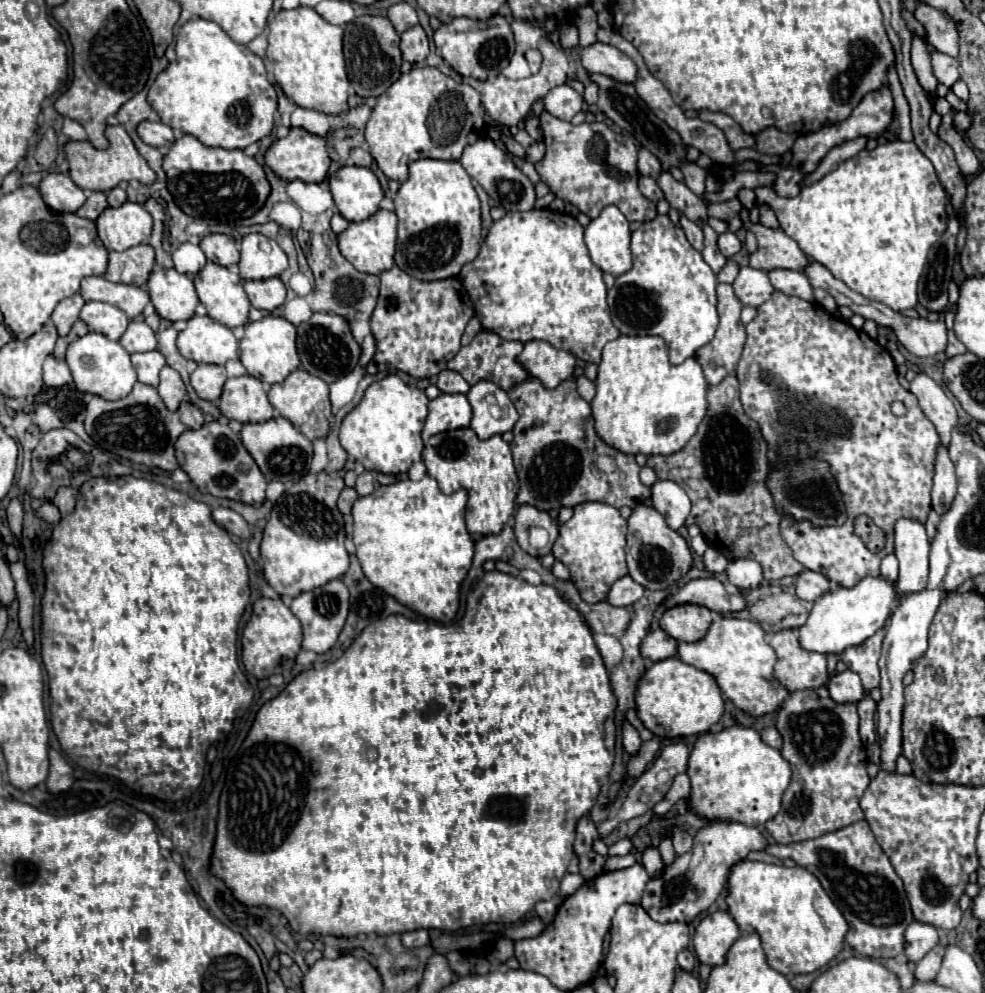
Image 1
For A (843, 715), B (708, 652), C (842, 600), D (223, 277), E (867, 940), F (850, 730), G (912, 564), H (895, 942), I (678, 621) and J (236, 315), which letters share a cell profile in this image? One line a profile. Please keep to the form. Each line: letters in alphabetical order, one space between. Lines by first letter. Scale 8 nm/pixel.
A F
B
C
D J
E H
G
I

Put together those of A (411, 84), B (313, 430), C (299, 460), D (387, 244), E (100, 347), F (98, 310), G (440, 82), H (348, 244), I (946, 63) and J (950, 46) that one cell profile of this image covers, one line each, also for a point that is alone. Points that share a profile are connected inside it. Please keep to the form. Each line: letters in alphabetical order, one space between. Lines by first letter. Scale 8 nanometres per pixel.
A G
B
C
D H
E
F
I
J

